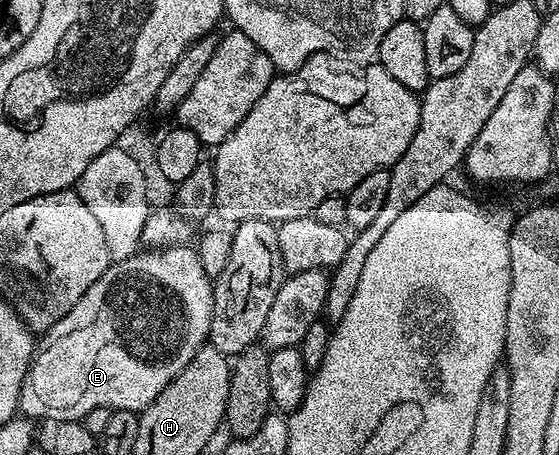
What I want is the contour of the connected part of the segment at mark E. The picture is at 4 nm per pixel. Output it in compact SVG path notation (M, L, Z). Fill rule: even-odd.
M171 245L163 249L138 251L134 257L110 264L109 269L103 271L103 275L99 275L99 279L95 279L91 287L87 287L83 299L79 299L79 303L75 303L75 307L71 307L67 315L63 315L49 328L49 342L42 349L40 346L29 366L29 374L25 377L25 386L21 389L20 412L29 419L50 417L50 422L56 423L82 420L87 411L95 411L95 407L134 411L146 409L155 399L155 395L159 395L159 391L163 391L163 387L167 387L167 383L171 383L171 379L175 379L175 375L179 375L179 371L183 371L183 367L187 367L187 363L191 363L193 356L206 344L213 318L213 287L214 282L203 271L203 263L199 263L196 248L189 245Z

